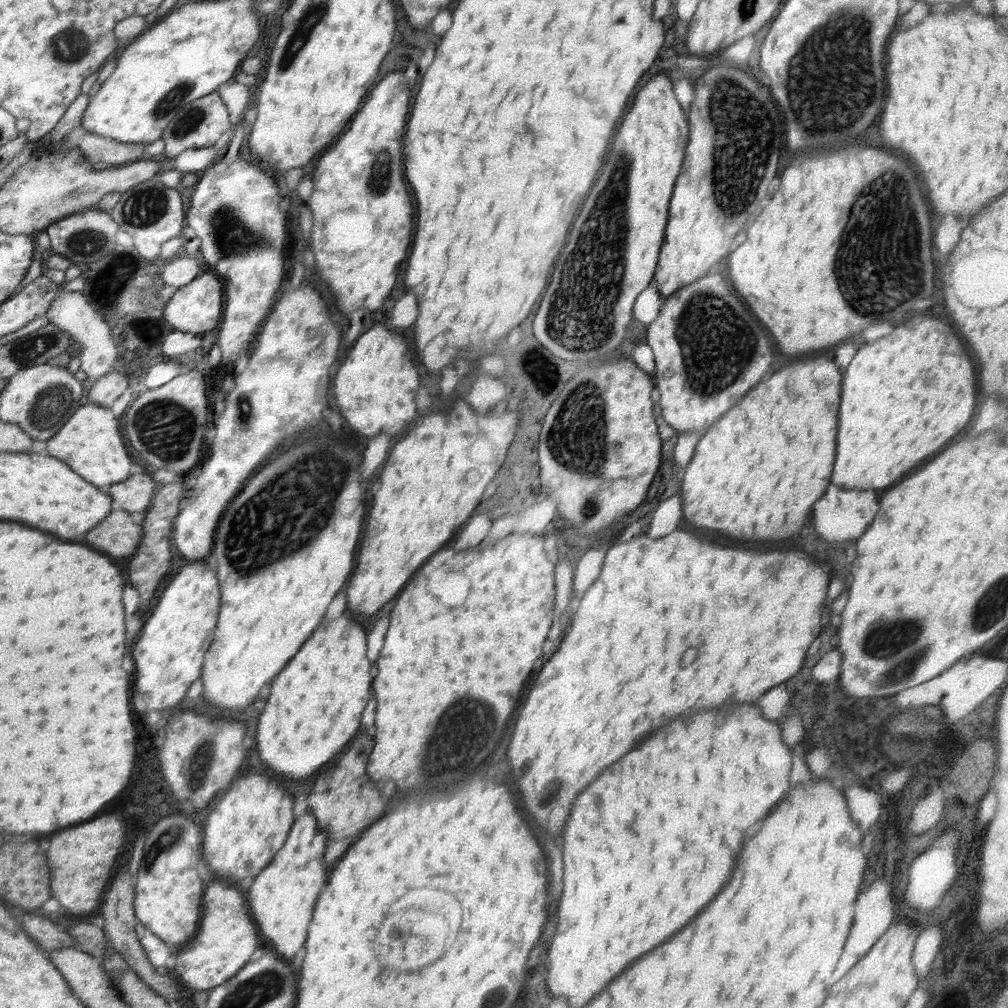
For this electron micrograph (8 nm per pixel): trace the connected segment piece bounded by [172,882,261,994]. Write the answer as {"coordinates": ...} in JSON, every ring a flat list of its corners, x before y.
{"coordinates":[[214,882,203,893,202,920,197,936,175,953,174,977,189,994,196,990,210,990,233,978,259,949,259,928,251,917,251,910,242,890,224,882]]}

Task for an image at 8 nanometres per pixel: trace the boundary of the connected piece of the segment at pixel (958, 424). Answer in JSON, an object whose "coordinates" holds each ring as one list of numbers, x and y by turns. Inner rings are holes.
{"coordinates":[[914,316,914,318,910,318,908,322,896,326,892,330,892,334,888,334,888,336,884,336,880,340,874,340,870,344,864,344,856,352,856,356,852,358,850,366,847,366,846,370,844,370,838,416,836,460,832,471,832,484,843,490,845,489,844,486,849,490,862,488,862,491,868,491,868,488,872,488,872,490,882,489,883,491,888,489,890,484,898,482,906,472,910,472,912,468,916,468,918,464,922,464,928,456,932,456,942,446,946,446,948,440,954,434,958,434,968,424,968,420,970,420,970,416,974,412,974,406,976,406,976,370,974,370,974,364,972,364,972,360,970,360,970,356,968,356,968,352,966,352,966,348,962,344,962,340,956,336,954,328,948,326,944,320,934,318,934,316]]}

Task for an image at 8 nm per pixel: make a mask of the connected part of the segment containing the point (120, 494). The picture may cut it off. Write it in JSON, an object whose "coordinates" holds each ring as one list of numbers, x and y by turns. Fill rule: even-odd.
{"coordinates":[[144,473,128,476,124,482,110,485,110,496,113,497,114,510,122,508,128,512,146,513,153,504,154,496,160,486,153,478]]}

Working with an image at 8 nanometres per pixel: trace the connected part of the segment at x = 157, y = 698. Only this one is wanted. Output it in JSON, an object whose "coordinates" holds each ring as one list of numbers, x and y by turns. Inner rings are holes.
{"coordinates":[[190,562,164,586,152,616,142,626,142,636,134,646,136,680,134,680,134,708,138,712,165,710,171,713,188,692,190,684,201,676,204,656,214,638,220,588,216,570,206,562]]}

